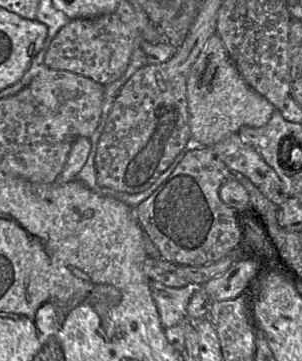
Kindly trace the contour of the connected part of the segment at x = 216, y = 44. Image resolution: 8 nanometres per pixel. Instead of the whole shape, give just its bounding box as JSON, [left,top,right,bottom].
[186,32,275,147]

